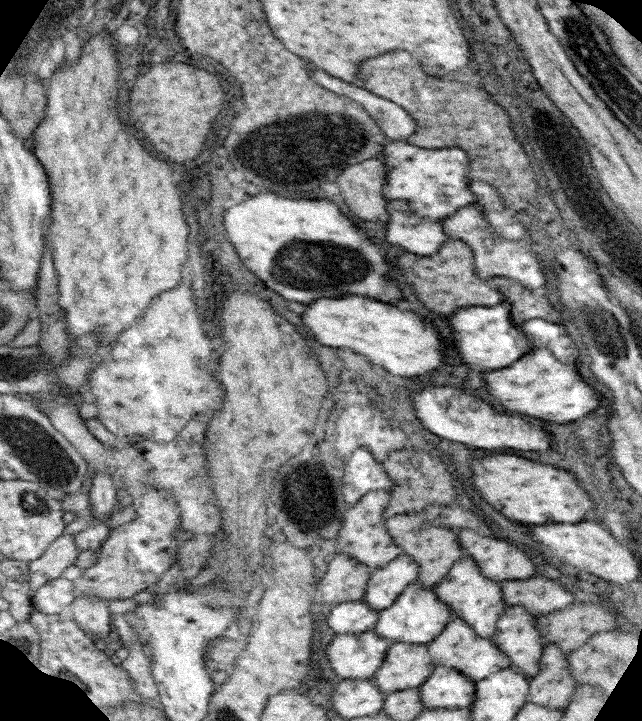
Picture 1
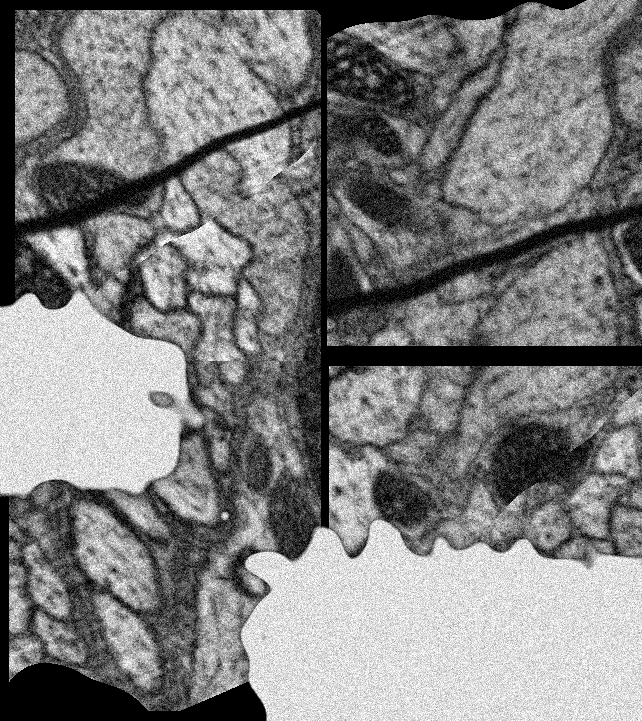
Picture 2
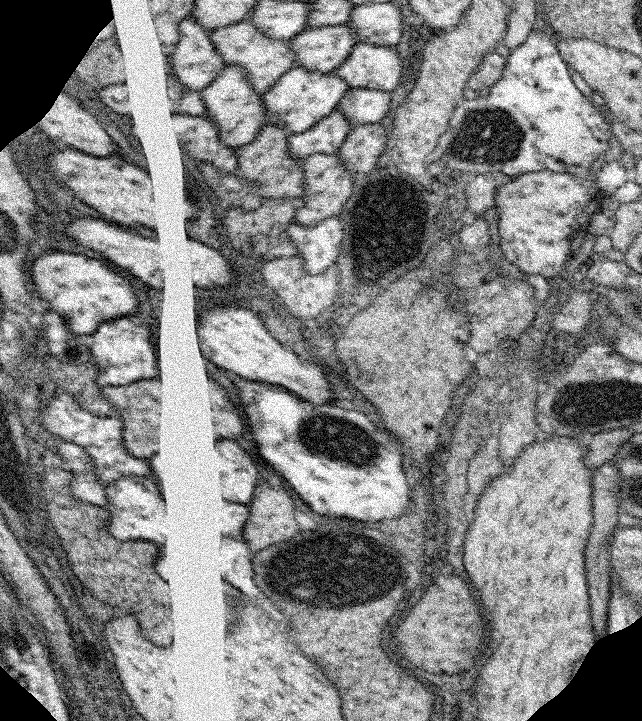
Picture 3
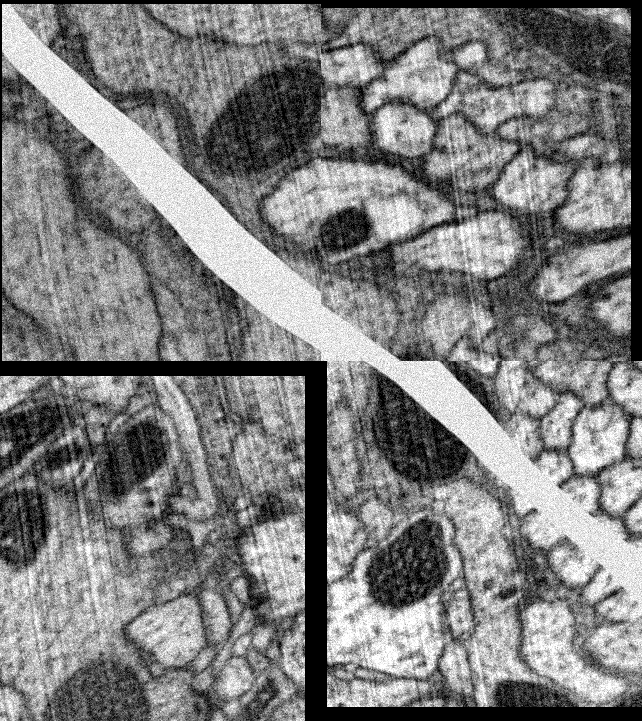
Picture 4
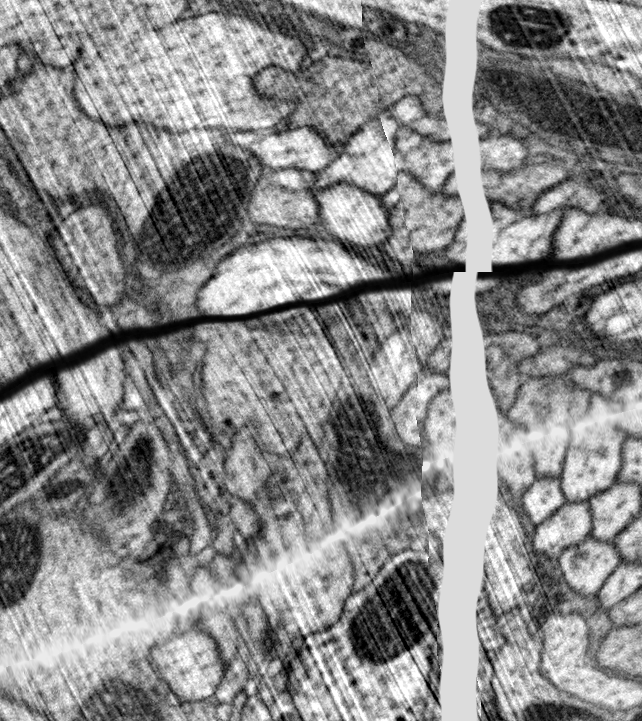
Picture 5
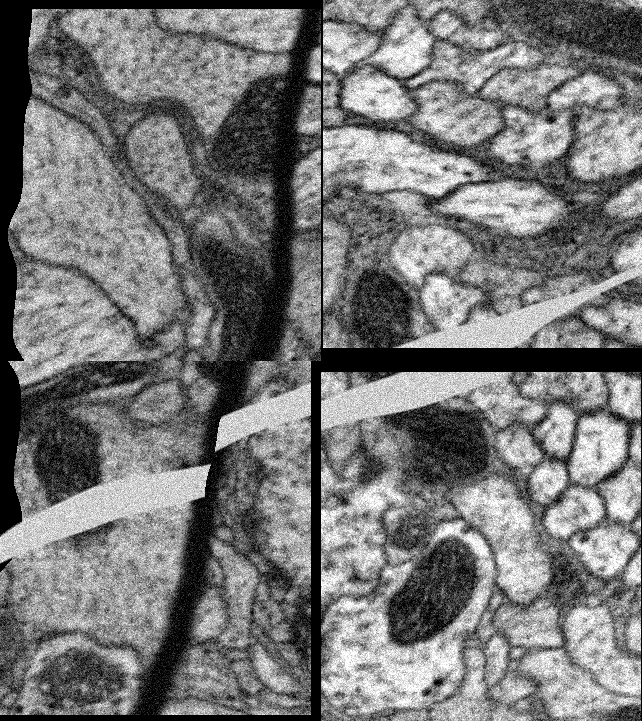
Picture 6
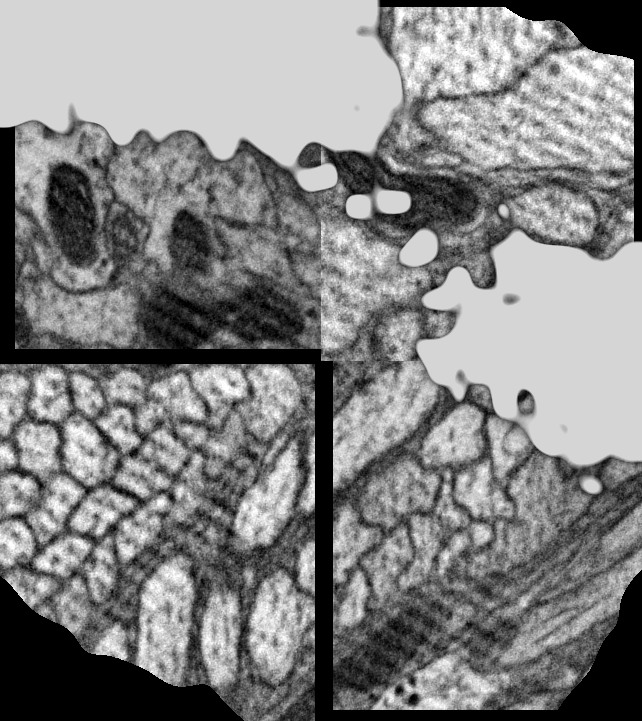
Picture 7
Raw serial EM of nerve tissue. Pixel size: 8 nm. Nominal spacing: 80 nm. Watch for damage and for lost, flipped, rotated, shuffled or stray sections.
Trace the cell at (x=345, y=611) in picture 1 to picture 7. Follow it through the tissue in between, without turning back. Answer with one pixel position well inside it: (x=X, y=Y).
(x=85, y=393)

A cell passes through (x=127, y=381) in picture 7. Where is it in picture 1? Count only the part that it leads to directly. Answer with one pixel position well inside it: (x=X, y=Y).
(x=346, y=581)

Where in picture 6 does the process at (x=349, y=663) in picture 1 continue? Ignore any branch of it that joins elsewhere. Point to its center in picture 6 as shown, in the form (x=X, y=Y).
(x=580, y=510)

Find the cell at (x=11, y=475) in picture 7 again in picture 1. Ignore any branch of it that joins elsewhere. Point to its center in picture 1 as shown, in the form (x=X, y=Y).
(x=444, y=689)

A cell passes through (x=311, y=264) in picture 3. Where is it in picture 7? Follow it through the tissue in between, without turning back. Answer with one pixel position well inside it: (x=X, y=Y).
(x=221, y=386)

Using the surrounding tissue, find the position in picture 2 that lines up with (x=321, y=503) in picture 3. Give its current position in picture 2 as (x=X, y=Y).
(x=75, y=233)

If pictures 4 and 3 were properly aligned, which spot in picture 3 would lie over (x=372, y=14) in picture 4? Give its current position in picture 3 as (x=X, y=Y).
(x=125, y=583)

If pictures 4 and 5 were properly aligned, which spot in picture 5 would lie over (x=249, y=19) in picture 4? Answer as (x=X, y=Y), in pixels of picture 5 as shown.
(x=177, y=112)

